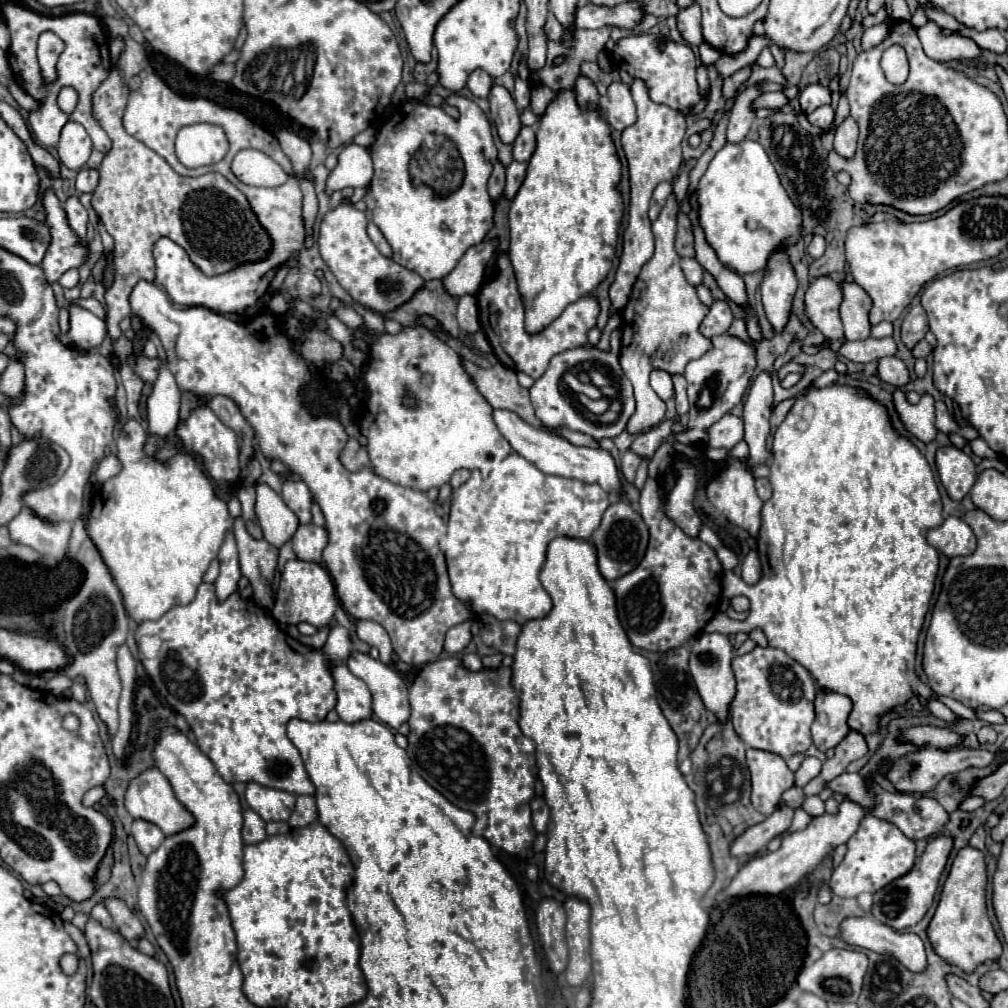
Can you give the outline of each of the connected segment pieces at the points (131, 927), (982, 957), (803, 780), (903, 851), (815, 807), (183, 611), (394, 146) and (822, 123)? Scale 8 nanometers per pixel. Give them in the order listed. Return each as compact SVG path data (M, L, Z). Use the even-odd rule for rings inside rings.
M109 897L105 899L105 907L111 913L117 931L131 943L135 943L141 935L143 935L143 925L141 921L135 917L135 913L125 905L123 899L119 897Z
M969 845L963 847L951 865L951 871L943 883L937 911L927 927L927 937L933 951L949 965L959 967L963 973L973 973L985 961L997 961L1001 955L1001 943L993 931L985 907L985 885L987 873L983 853Z
M805 757L805 761L801 763L799 771L795 773L795 785L797 787L803 787L807 785L813 777L817 777L821 773L821 761L817 757Z
M867 815L857 833L847 841L847 853L839 867L835 867L829 887L839 897L857 897L859 893L877 893L887 883L903 877L915 865L915 841L905 837L895 825L875 815Z
M815 795L815 797L805 797L805 801L803 801L803 811L807 811L811 817L815 817L815 815L821 815L823 811L825 811L825 805L823 805L823 801Z
M201 583L191 603L175 605L161 619L141 623L137 633L161 637L159 657L145 659L141 655L141 663L145 665L155 691L165 697L173 711L187 719L197 737L199 749L211 759L223 781L255 781L259 785L283 789L295 795L315 793L315 785L305 771L301 755L289 741L285 729L291 719L323 721L327 713L335 709L337 697L331 667L347 663L353 651L353 643L345 627L333 625L327 643L321 649L311 649L281 631L273 615L259 609L253 601L243 601L239 593L233 593L227 601L219 603L213 585Z
M449 95L445 105L459 107L461 117L449 117L443 107L431 107L421 101L405 101L401 109L389 121L385 121L375 143L369 147L375 173L363 197L367 203L367 219L379 227L393 249L391 259L419 273L425 281L447 277L463 253L485 239L493 225L495 209L487 193L487 179L497 161L491 124L479 105L467 97ZM429 133L443 133L453 139L465 163L463 185L445 197L445 201L435 197L433 189L429 187L413 187L409 179L409 159Z
M823 105L823 107L819 107L819 109L815 109L813 113L809 113L807 115L807 119L809 119L809 123L811 125L817 125L817 127L829 127L831 123L833 123L833 109L831 109L831 105Z

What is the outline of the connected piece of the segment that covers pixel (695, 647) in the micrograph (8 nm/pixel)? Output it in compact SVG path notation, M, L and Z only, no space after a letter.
M709 633L699 635L691 645L691 659L689 669L693 675L693 681L697 685L697 691L709 711L717 715L719 721L727 719L727 709L735 697L735 677L731 671L731 659L733 659L733 647L723 633Z

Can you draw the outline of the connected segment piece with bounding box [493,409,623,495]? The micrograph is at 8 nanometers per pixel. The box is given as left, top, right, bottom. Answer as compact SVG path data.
M493 409L493 421L495 421L497 429L501 431L501 435L511 443L511 447L517 453L521 453L525 459L535 463L541 471L545 471L549 475L559 475L559 477L573 477L573 479L579 479L585 483L597 483L609 495L621 495L623 487L621 487L621 479L619 479L619 469L609 451L575 447L569 441L553 435L547 429L529 425L517 413L507 411L507 409Z

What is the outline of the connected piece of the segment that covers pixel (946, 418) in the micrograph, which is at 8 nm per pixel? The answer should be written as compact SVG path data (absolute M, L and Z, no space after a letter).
M937 401L937 403L935 403L935 409L937 409L937 429L943 431L943 433L947 433L947 435L957 433L957 431L953 431L953 427L959 427L959 425L957 425L955 419L951 417L947 405L945 405L943 401Z

